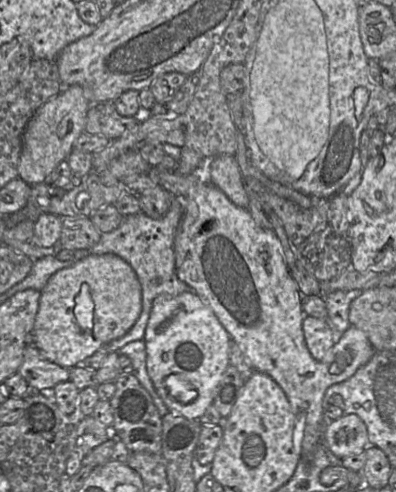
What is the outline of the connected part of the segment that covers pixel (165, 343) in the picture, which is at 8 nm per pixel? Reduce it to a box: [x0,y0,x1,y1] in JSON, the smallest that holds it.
[144,291,230,419]

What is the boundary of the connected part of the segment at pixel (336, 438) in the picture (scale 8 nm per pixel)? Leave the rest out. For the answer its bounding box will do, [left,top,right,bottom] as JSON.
[325,414,369,459]

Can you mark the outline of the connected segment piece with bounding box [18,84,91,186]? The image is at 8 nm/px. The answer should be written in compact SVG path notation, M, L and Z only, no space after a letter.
M71 85L63 89L44 103L28 121L23 135L22 148L18 164L18 177L35 185L44 180L63 160L67 160L73 150L73 143L84 132L86 115L90 102L80 85Z

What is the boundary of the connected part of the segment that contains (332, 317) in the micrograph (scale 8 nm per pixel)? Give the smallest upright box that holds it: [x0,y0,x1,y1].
[324,290,363,344]

